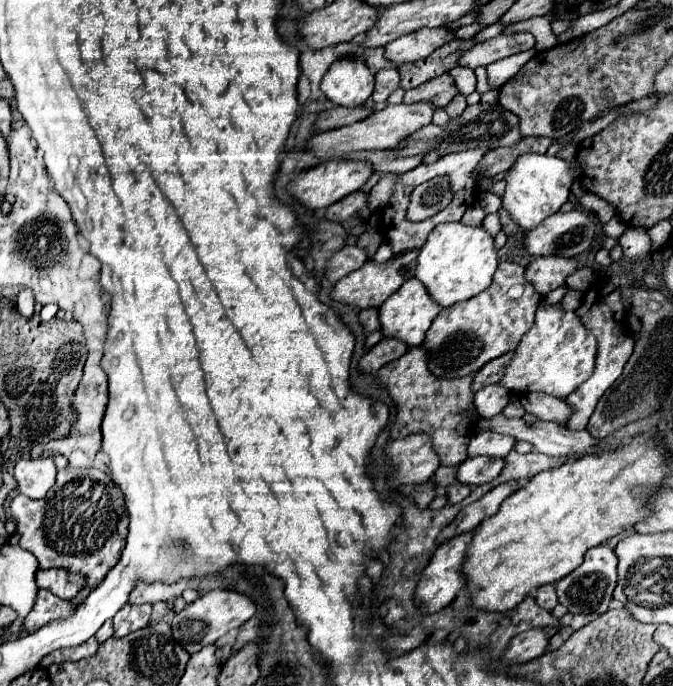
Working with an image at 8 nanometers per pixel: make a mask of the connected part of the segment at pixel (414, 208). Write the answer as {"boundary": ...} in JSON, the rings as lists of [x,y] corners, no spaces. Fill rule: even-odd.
{"boundary":[[[440,177],[438,183],[434,179],[414,187],[410,193],[410,207],[408,207],[408,219],[410,221],[424,221],[438,211],[442,211],[452,201],[452,189],[448,177]]]}

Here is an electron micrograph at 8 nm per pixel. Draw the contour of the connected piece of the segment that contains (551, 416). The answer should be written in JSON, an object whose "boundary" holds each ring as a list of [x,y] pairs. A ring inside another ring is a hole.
{"boundary":[[[528,393],[522,395],[522,405],[524,409],[538,417],[540,421],[554,421],[554,423],[568,423],[570,415],[572,415],[572,407],[568,407],[568,403],[564,403],[562,399],[556,399],[552,395],[536,395],[536,393]]]}

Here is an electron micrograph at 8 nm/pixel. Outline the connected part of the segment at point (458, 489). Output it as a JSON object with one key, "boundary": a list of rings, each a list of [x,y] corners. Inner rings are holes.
{"boundary":[[[452,483],[446,487],[446,493],[448,493],[448,503],[458,503],[462,501],[464,497],[468,497],[470,493],[470,485],[464,485],[464,483]]]}

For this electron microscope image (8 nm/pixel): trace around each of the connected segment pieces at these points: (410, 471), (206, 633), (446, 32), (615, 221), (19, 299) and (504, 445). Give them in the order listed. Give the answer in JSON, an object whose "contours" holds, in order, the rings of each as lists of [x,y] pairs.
{"contours":[[[[412,433],[404,439],[390,441],[386,447],[390,463],[396,467],[394,483],[424,483],[440,467],[440,457],[426,433]]],[[[210,591],[202,597],[198,597],[194,603],[190,603],[184,611],[176,613],[172,619],[172,635],[176,639],[176,643],[180,643],[180,647],[184,647],[190,655],[198,653],[202,647],[216,643],[222,635],[226,635],[232,629],[238,629],[240,625],[244,625],[252,615],[254,615],[256,607],[254,603],[234,591]]],[[[438,27],[438,29],[418,29],[414,33],[402,35],[400,39],[388,43],[386,57],[394,63],[408,63],[408,61],[420,61],[426,59],[436,47],[442,47],[450,41],[454,41],[454,29]]],[[[616,215],[616,217],[612,217],[606,225],[604,225],[604,235],[610,235],[610,237],[620,237],[622,233],[624,233],[624,229],[626,229],[626,223]]],[[[22,289],[16,295],[16,311],[24,317],[32,317],[32,313],[34,313],[34,293],[30,289]]],[[[490,429],[476,431],[468,445],[468,457],[476,455],[488,455],[488,457],[506,457],[516,445],[516,439],[512,435],[502,435]]]]}

